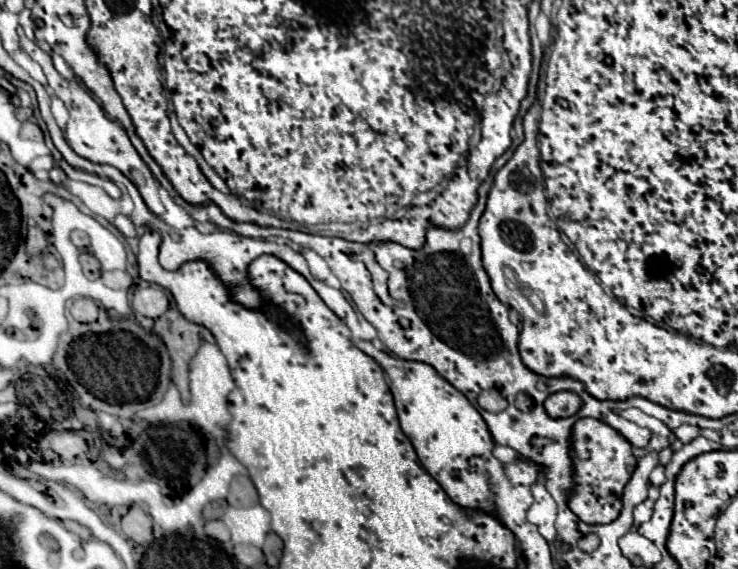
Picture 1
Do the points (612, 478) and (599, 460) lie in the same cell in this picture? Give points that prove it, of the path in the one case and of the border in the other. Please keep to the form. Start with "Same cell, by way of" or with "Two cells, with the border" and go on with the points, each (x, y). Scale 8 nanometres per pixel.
Same cell, by way of (613, 477)

